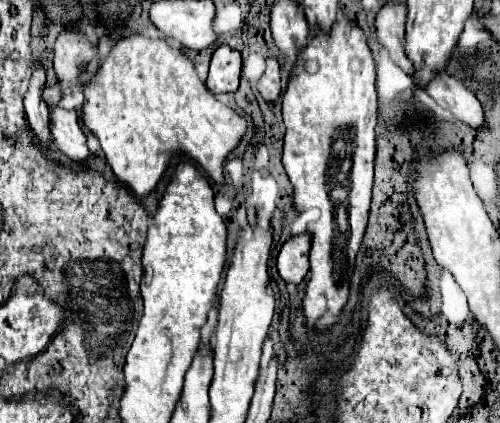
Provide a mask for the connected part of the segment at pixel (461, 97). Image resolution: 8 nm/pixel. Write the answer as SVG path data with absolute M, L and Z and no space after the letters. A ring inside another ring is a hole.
M440 72L426 86L426 94L430 98L434 98L438 106L452 112L456 120L462 120L462 122L466 122L468 126L472 126L476 130L484 128L482 104L478 102L474 92L464 86L462 80L450 76L446 72Z

